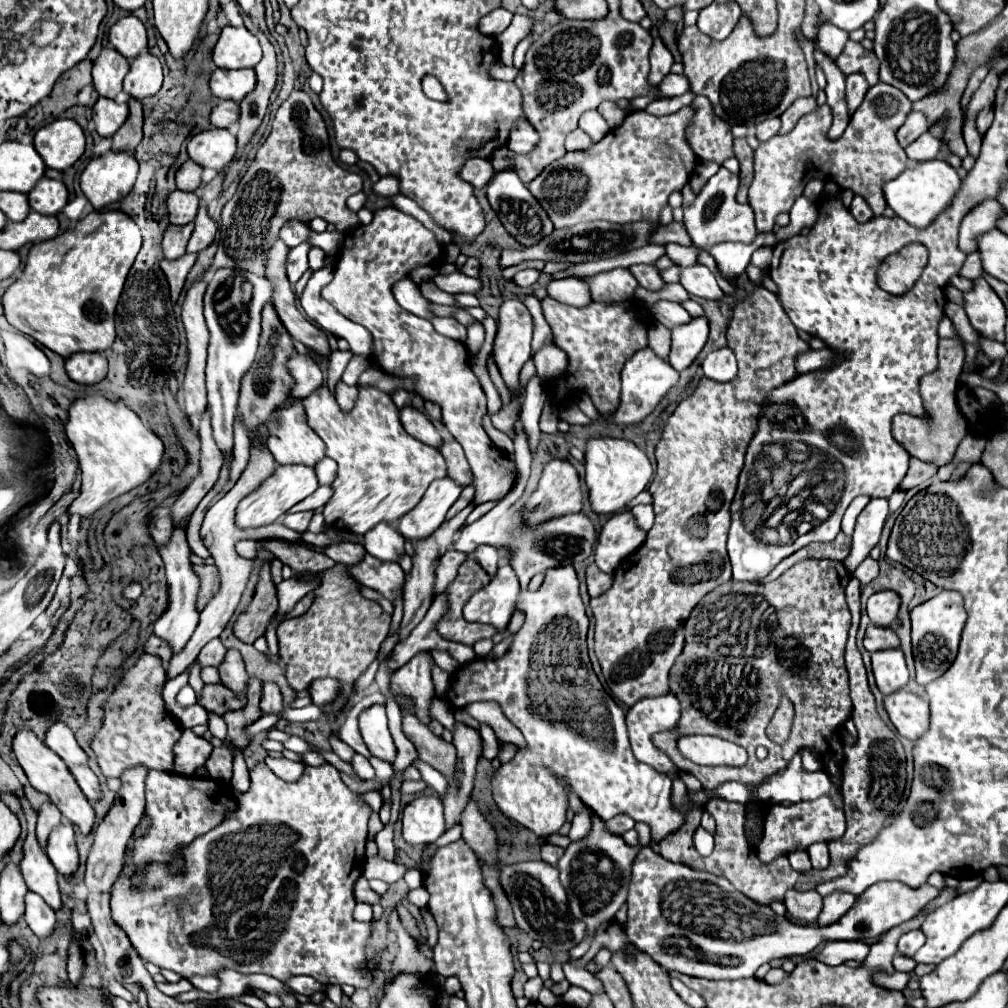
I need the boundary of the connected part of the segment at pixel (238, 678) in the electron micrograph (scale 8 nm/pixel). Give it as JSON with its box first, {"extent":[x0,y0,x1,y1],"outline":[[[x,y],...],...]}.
{"extent":[217,648,249,698],"outline":[[[229,648],[225,660],[217,666],[217,670],[219,670],[221,680],[227,682],[227,686],[229,686],[237,696],[243,696],[243,698],[247,696],[245,686],[247,686],[249,674],[247,674],[245,664],[243,664],[243,658],[241,658],[241,654],[239,654],[237,650]]]}

